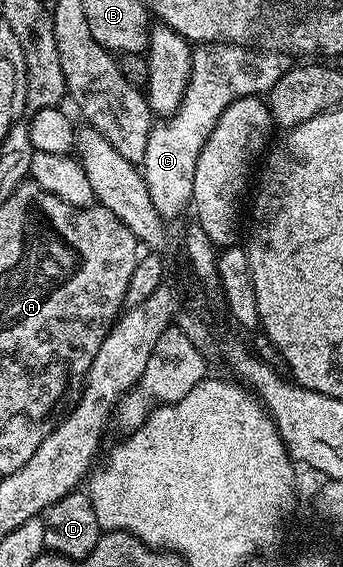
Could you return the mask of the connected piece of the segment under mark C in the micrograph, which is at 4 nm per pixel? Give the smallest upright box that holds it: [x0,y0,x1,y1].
[141,41,289,221]

